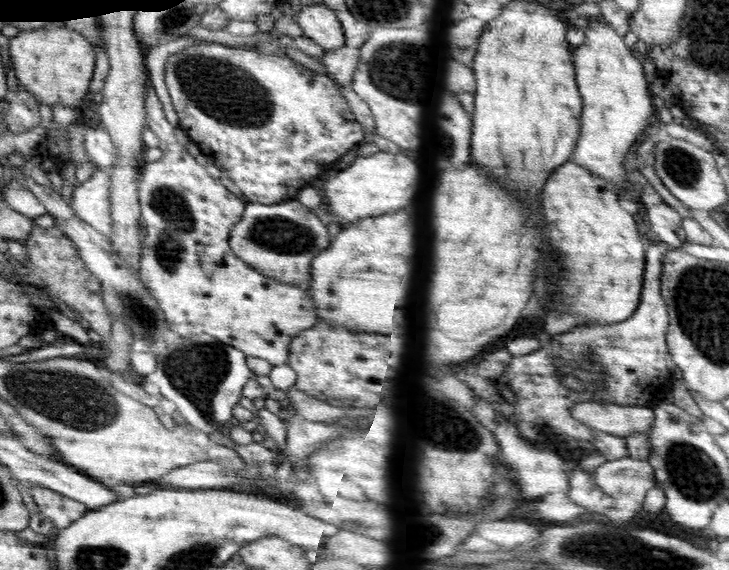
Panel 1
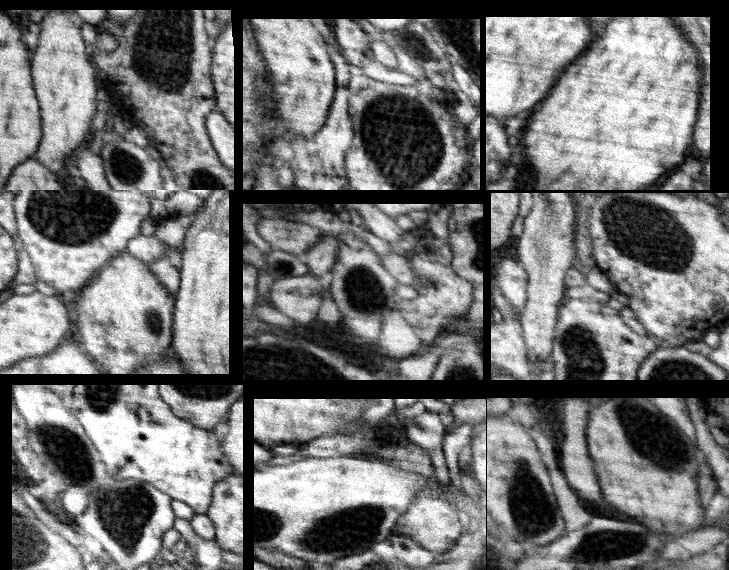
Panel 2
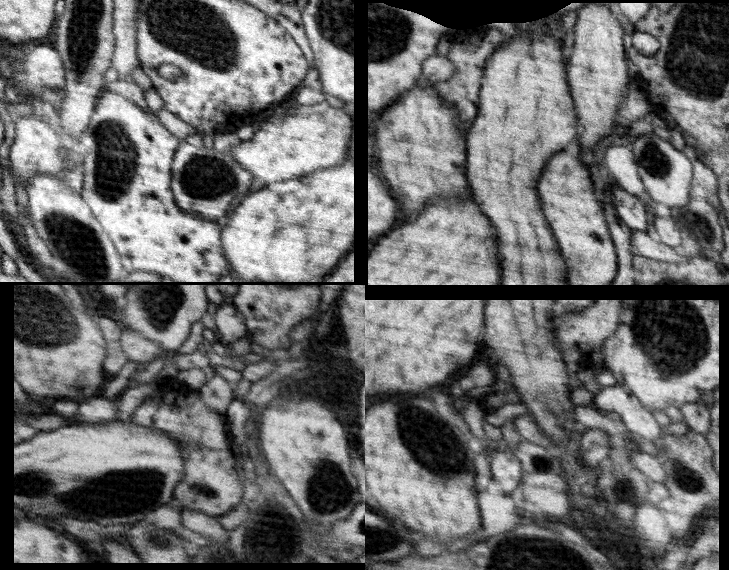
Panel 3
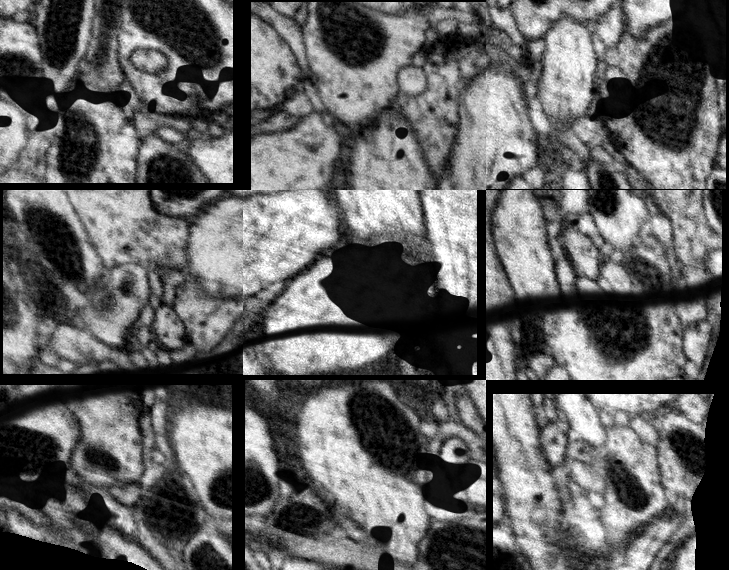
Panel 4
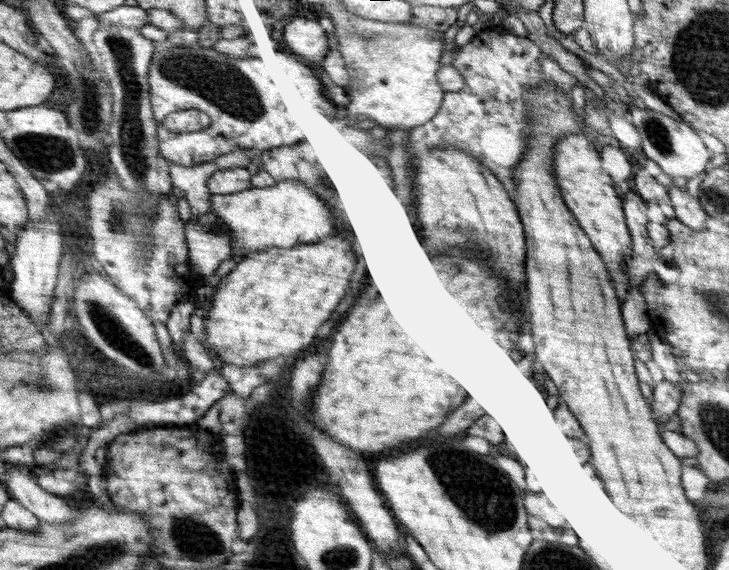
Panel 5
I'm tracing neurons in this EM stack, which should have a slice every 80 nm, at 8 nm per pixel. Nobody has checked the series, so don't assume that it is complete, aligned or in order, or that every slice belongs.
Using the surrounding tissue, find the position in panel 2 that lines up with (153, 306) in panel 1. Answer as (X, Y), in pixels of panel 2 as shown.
(82, 446)

